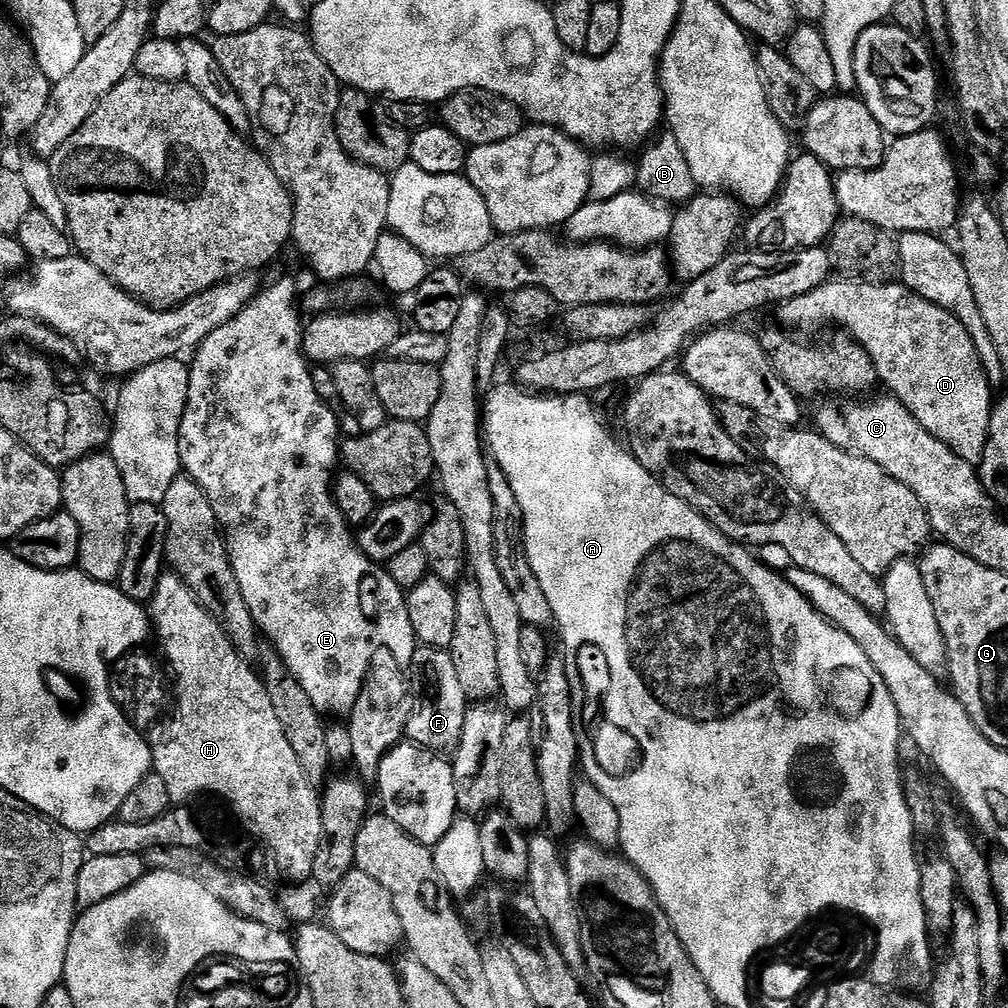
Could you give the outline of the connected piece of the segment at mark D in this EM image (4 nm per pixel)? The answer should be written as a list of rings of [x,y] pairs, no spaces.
[[[844,278],[836,279],[810,290],[810,294],[785,300],[775,309],[777,318],[781,320],[777,321],[785,329],[797,333],[816,332],[823,324],[837,324],[837,329],[846,330],[849,336],[864,347],[866,354],[870,354],[879,383],[888,387],[885,389],[900,400],[910,414],[914,414],[917,422],[930,435],[938,438],[938,442],[950,446],[958,458],[979,465],[988,441],[994,388],[986,378],[978,350],[974,350],[974,342],[970,342],[970,334],[966,334],[966,326],[962,326],[954,314],[934,306],[929,300],[923,300],[905,288],[903,283],[865,284],[849,282]]]

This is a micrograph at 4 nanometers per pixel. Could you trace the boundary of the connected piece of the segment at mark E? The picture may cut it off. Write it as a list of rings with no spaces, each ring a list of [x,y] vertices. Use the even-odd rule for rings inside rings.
[[[288,276],[266,285],[265,288],[263,285],[252,297],[252,301],[234,319],[226,322],[226,326],[218,326],[214,334],[207,336],[199,348],[195,349],[191,357],[193,360],[190,360],[188,370],[190,386],[186,410],[182,414],[178,454],[181,469],[194,482],[198,482],[206,498],[210,498],[210,506],[216,515],[217,524],[222,529],[222,539],[227,547],[228,557],[232,560],[232,569],[238,578],[238,586],[242,586],[242,598],[246,598],[246,606],[250,606],[250,614],[263,639],[264,636],[268,639],[267,643],[281,656],[290,674],[297,679],[303,690],[306,690],[307,697],[324,718],[330,716],[344,718],[354,710],[354,702],[358,701],[364,680],[367,679],[377,659],[375,656],[385,648],[388,651],[386,653],[390,654],[397,665],[411,665],[418,641],[414,634],[414,626],[410,626],[410,610],[405,589],[400,588],[398,582],[394,582],[394,578],[390,578],[387,567],[375,564],[360,549],[359,543],[354,539],[353,529],[346,523],[340,508],[336,505],[334,473],[342,460],[342,448],[338,440],[336,444],[336,431],[339,430],[340,424],[336,421],[335,414],[324,405],[324,400],[316,389],[316,380],[311,372],[313,369],[304,358],[303,337],[304,324],[296,313],[296,284]]]

